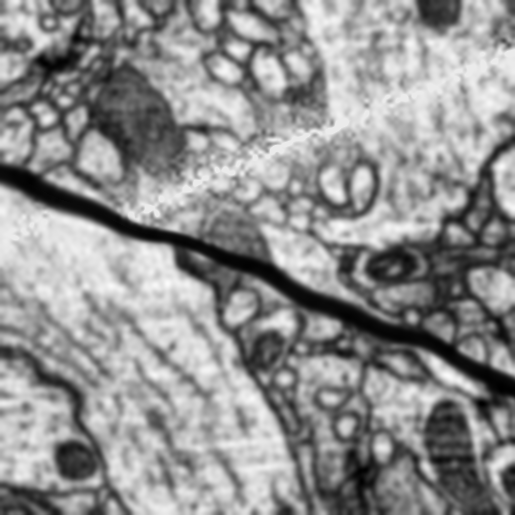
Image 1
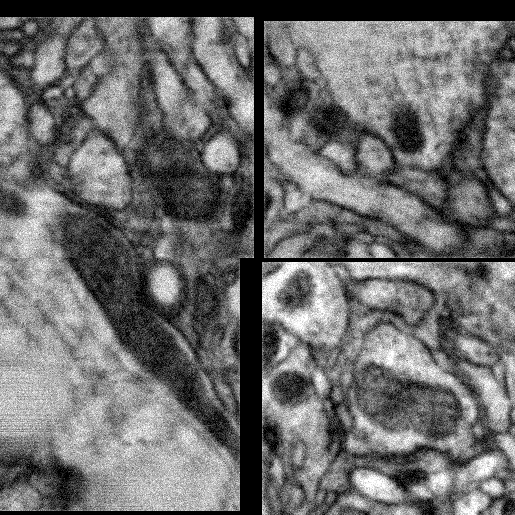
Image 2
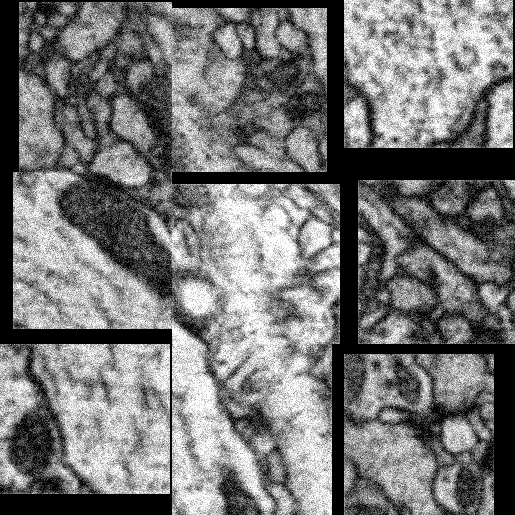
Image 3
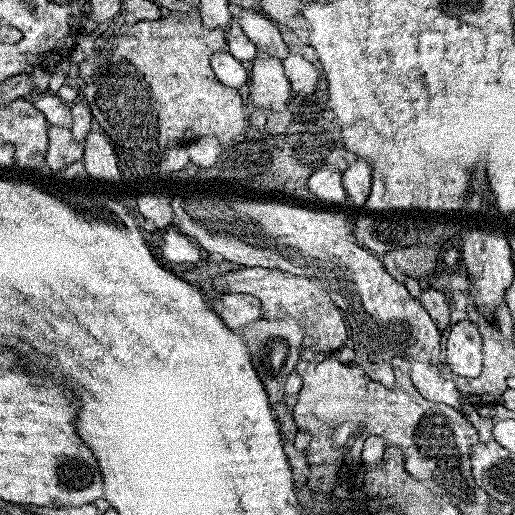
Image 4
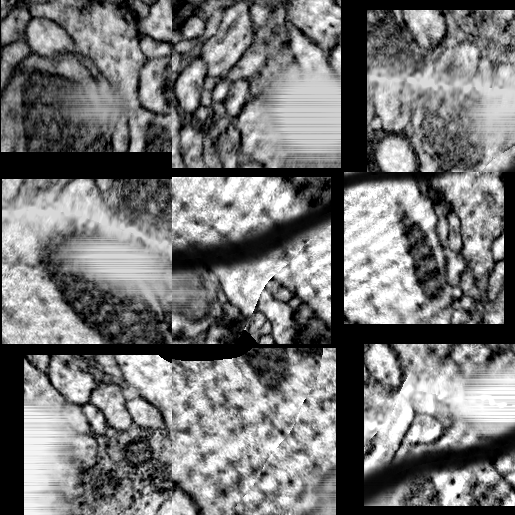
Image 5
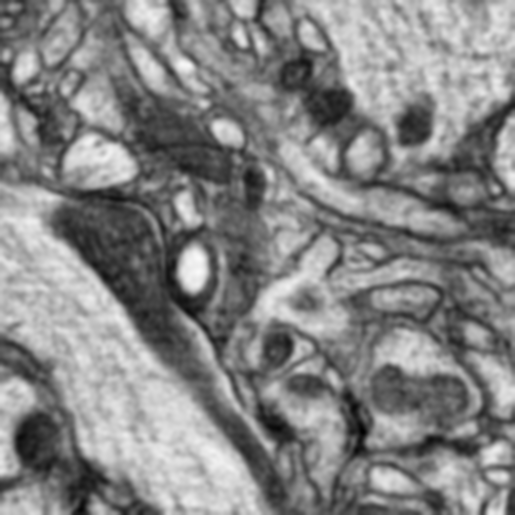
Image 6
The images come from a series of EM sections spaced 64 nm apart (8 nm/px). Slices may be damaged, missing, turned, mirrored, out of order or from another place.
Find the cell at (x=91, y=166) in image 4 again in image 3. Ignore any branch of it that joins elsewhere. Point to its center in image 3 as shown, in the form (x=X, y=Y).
(x=128, y=122)

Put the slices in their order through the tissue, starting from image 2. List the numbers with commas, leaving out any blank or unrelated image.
2, 6, 5, 3, 1, 4

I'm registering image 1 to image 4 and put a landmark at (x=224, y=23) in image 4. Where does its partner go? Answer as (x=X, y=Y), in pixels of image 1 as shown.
(x=217, y=28)

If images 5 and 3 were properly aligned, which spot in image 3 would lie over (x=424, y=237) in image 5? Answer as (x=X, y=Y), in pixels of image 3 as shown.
(x=238, y=473)

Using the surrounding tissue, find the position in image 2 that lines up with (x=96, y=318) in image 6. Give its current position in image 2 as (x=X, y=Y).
(x=72, y=316)

